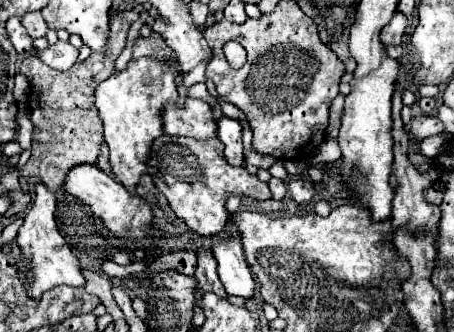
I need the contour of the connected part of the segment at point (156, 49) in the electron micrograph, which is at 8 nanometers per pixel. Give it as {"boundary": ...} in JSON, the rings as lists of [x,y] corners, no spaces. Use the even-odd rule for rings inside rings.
{"boundary":[[[152,34],[148,38],[142,38],[138,36],[136,42],[134,42],[134,60],[136,58],[142,58],[142,56],[158,56],[158,58],[166,58],[166,56],[174,56],[174,52],[170,52],[170,48],[164,44],[162,36],[160,34]]]}

